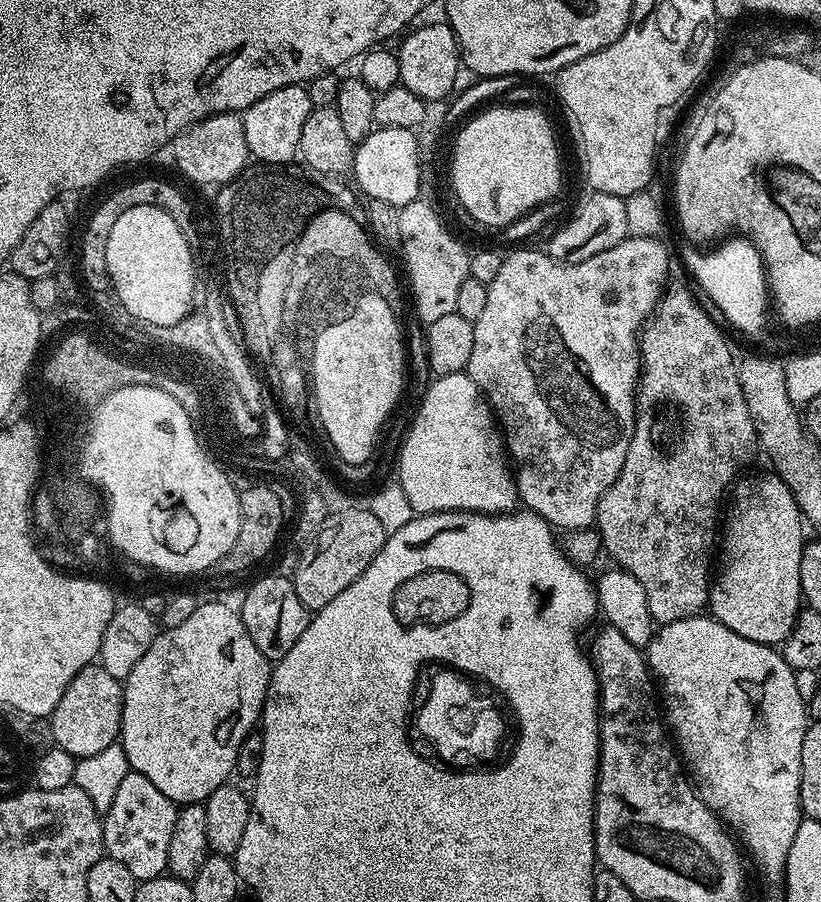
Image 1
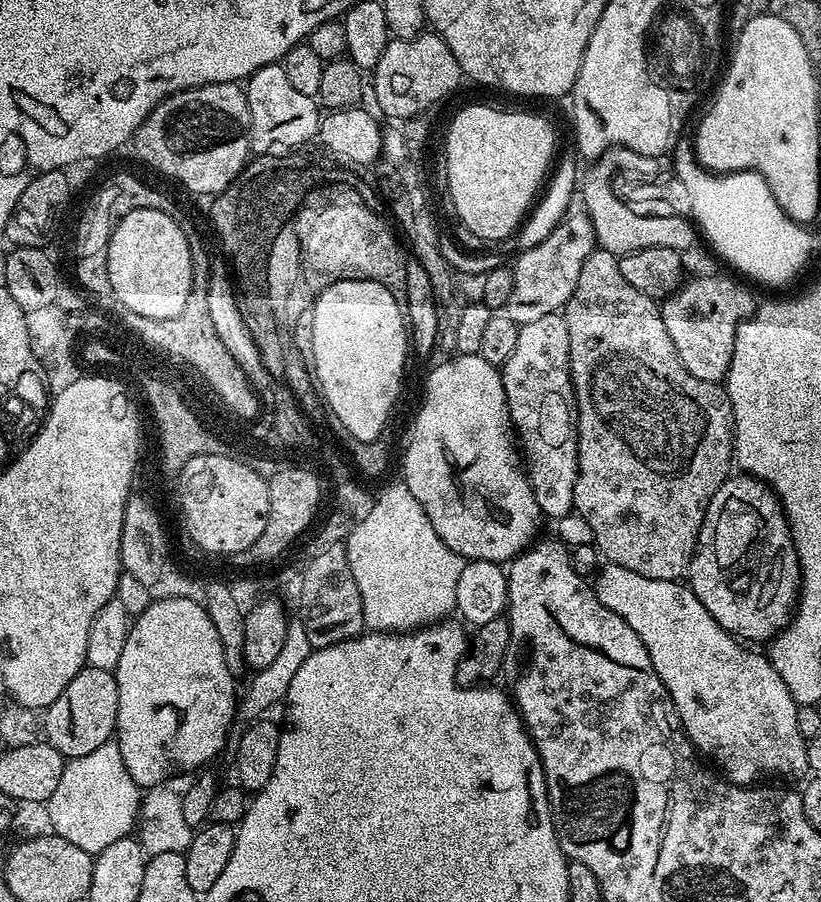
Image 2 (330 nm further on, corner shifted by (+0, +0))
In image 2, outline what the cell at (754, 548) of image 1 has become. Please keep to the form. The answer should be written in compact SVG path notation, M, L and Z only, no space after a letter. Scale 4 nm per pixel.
M734 474L725 479L704 511L702 530L686 576L692 592L726 631L745 641L771 641L795 615L800 590L800 560L788 516L775 489L747 474Z

